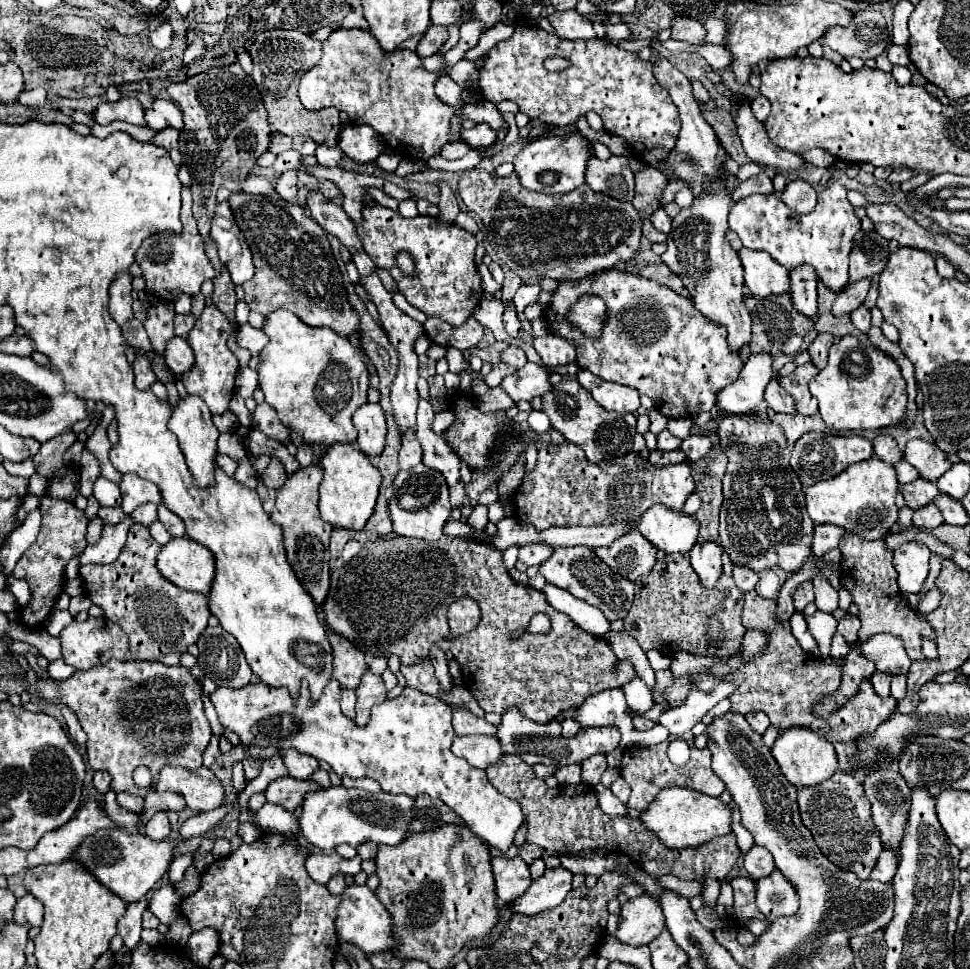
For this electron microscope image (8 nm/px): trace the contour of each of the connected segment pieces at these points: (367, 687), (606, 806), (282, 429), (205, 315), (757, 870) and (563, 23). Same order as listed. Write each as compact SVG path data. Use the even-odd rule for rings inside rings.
M367 669L367 673L363 675L363 681L359 683L359 687L355 691L357 691L357 717L355 717L355 723L365 725L369 721L371 707L387 699L387 689L385 689L383 679Z
M599 783L599 785L595 785L595 791L599 797L599 805L607 815L621 815L621 817L627 815L627 805L619 803L619 799L615 799L615 795L607 787L603 787Z
M266 402L257 405L253 420L253 429L265 433L267 437L283 443L291 455L296 456L297 447L290 441L289 429L280 421L277 411Z
M207 305L197 319L195 327L187 335L187 343L195 353L195 363L193 367L181 375L181 383L185 385L189 395L201 397L211 413L225 413L229 409L229 401L233 397L233 387L235 387L235 377L239 371L239 361L237 357L229 351L227 339L239 325L233 325L215 305Z
M753 845L749 853L745 853L743 857L745 861L745 869L749 873L751 879L761 879L761 877L767 877L771 875L771 871L775 869L775 863L773 863L773 857L771 853L765 849L765 847L759 847L759 845Z
M575 9L553 11L553 13L549 13L547 19L559 39L593 39L595 37L593 25Z

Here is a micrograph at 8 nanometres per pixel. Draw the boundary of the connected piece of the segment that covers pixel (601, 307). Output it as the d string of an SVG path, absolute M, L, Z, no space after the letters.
M583 297L571 307L571 323L579 327L579 331L595 337L603 329L603 321L607 315L607 307L599 297Z

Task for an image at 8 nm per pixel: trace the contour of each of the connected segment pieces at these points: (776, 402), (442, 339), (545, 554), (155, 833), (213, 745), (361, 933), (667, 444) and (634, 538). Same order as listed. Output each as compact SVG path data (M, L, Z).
M773 379L767 389L765 389L765 401L767 405L775 411L775 413L787 413L787 415L795 415L795 399L791 399L791 395L779 385L777 379Z
M429 317L425 323L425 333L427 337L443 347L455 347L461 351L469 351L477 347L477 343L483 337L483 325L469 317L461 327L451 327L449 323L441 321L439 317Z
M531 543L519 549L519 561L523 561L527 567L531 565L539 565L543 563L543 559L549 559L553 555L553 547L551 545L543 545L543 543Z
M159 813L155 815L147 825L145 825L145 833L155 839L155 841L165 841L171 833L171 825L169 825L169 819L165 813Z
M213 735L211 741L209 741L209 745L207 745L205 763L203 763L203 765L205 765L205 767L211 767L219 755L221 755L221 751L219 751L219 735Z
M347 885L343 889L335 927L341 941L353 943L365 953L383 953L395 945L395 939L391 935L391 915L367 885Z
M665 429L665 431L661 431L661 433L657 435L657 449L659 449L659 451L679 449L679 445L681 445L681 439L673 437L673 435L671 435L667 429Z
M629 531L627 535L615 539L611 545L593 551L615 573L629 581L635 581L641 575L649 575L657 555L657 549L647 539L643 539L639 531Z

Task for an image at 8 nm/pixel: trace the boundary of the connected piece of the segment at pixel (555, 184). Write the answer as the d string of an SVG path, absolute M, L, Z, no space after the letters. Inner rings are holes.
M553 135L553 137L541 137L523 147L523 151L515 157L515 173L521 177L521 185L529 191L539 191L545 195L557 195L557 193L571 193L581 183L585 183L585 169L587 159L595 155L593 143L587 141L583 135Z

